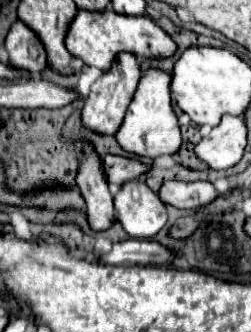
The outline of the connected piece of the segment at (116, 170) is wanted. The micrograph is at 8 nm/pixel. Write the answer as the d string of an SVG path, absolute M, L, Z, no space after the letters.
M104 155L102 165L104 165L108 183L114 183L114 185L122 185L124 181L140 177L142 173L146 173L150 169L150 167L142 165L138 159L126 159L126 157L118 157L118 155Z

